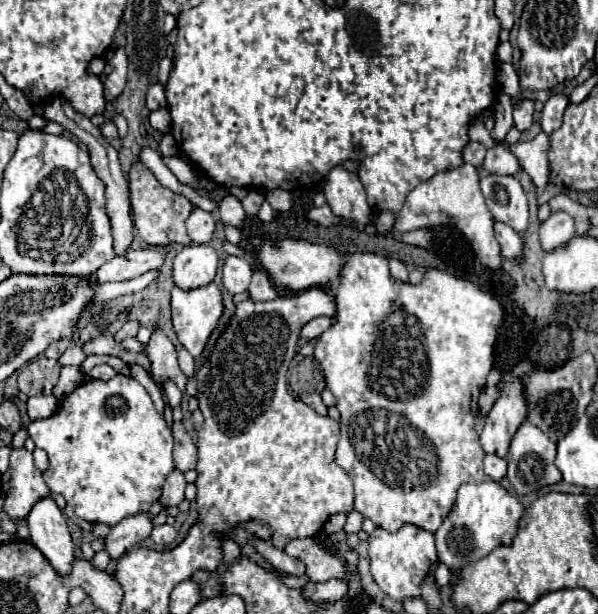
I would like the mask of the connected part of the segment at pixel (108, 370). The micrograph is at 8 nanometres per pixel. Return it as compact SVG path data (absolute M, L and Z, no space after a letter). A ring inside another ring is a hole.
M108 364L94 366L94 368L86 374L86 378L100 378L100 380L110 380L112 376L116 376L116 372L114 372L114 368L108 366Z

